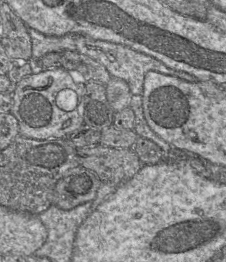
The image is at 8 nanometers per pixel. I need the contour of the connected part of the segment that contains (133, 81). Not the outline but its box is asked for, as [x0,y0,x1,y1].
[75,34,198,95]

